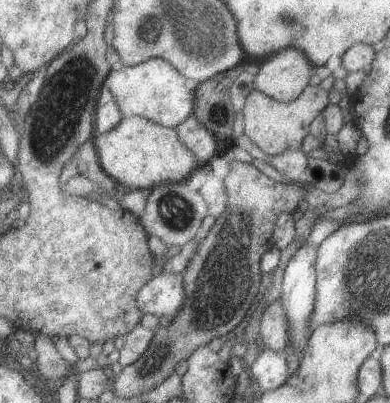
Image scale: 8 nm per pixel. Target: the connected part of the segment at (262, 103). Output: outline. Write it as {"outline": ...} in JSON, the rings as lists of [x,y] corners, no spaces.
{"outline":[[[309,86],[303,96],[292,102],[282,102],[259,89],[253,90],[244,109],[248,137],[269,157],[279,156],[288,149],[301,150],[312,133],[313,122],[331,105],[327,89]]]}

